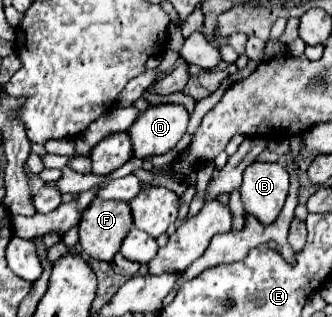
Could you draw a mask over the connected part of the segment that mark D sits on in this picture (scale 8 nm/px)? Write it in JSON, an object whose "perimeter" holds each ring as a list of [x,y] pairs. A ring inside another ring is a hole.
{"perimeter":[[[182,104],[150,106],[130,126],[132,152],[136,158],[152,158],[172,150],[186,134],[188,110]]]}

